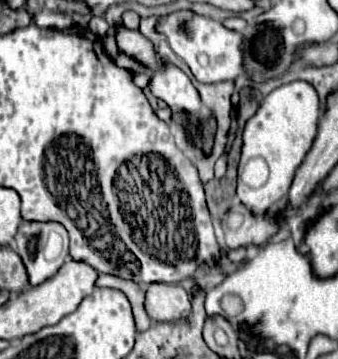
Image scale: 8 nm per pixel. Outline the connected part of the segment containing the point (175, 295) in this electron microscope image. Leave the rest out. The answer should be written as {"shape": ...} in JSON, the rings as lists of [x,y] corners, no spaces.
{"shape":[[[150,284],[146,290],[146,312],[156,322],[176,322],[190,316],[190,296],[182,286]]]}

